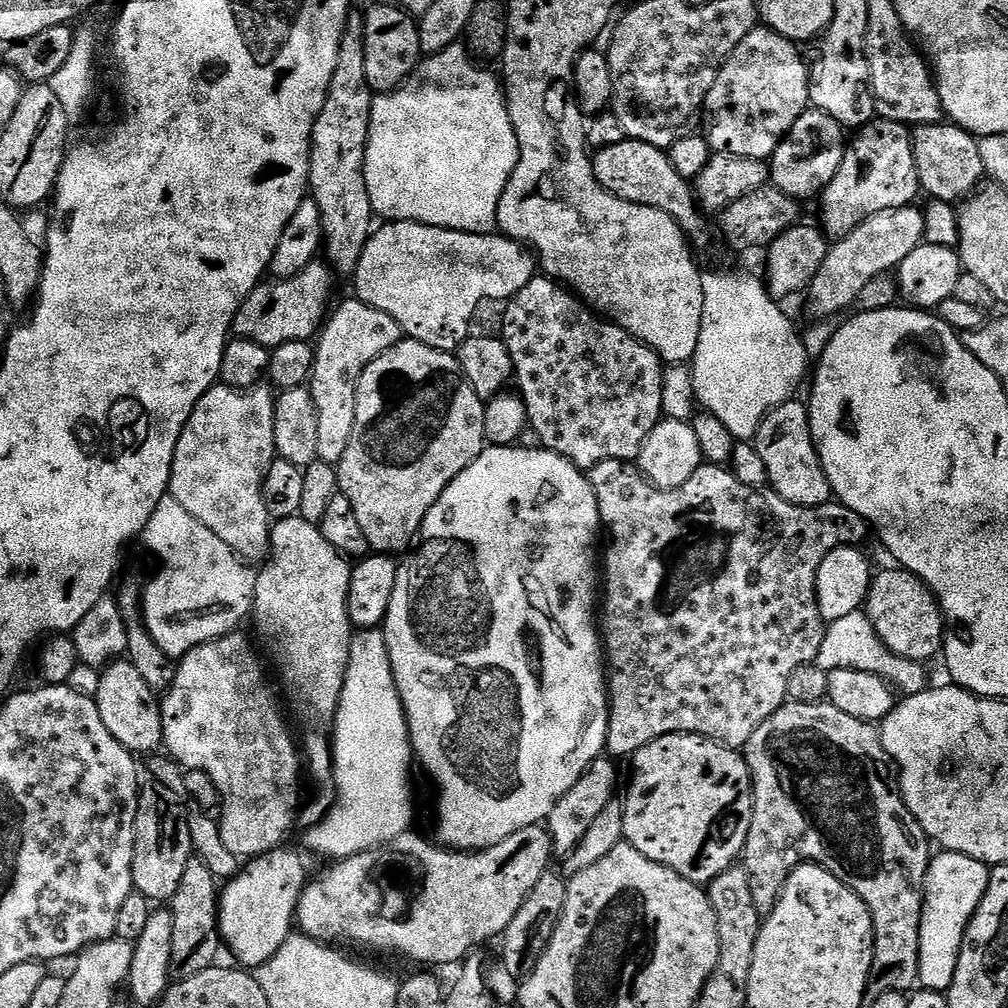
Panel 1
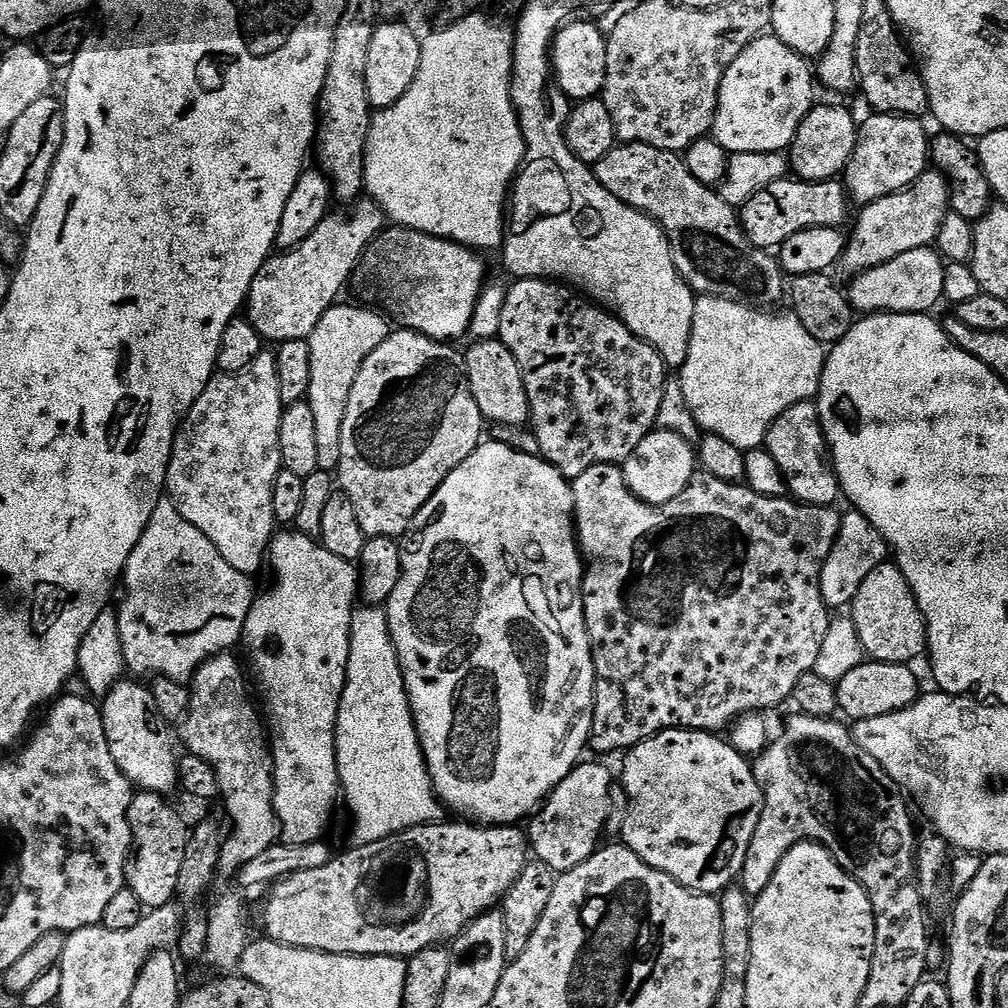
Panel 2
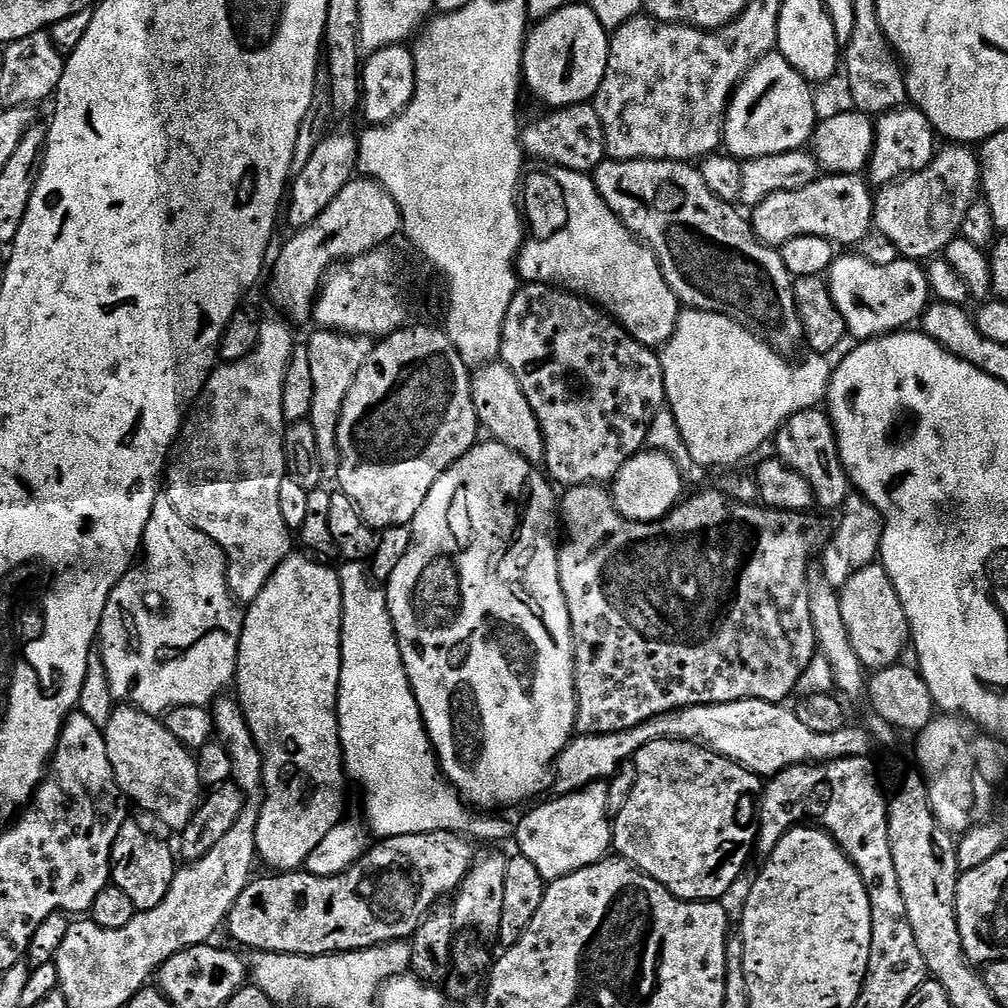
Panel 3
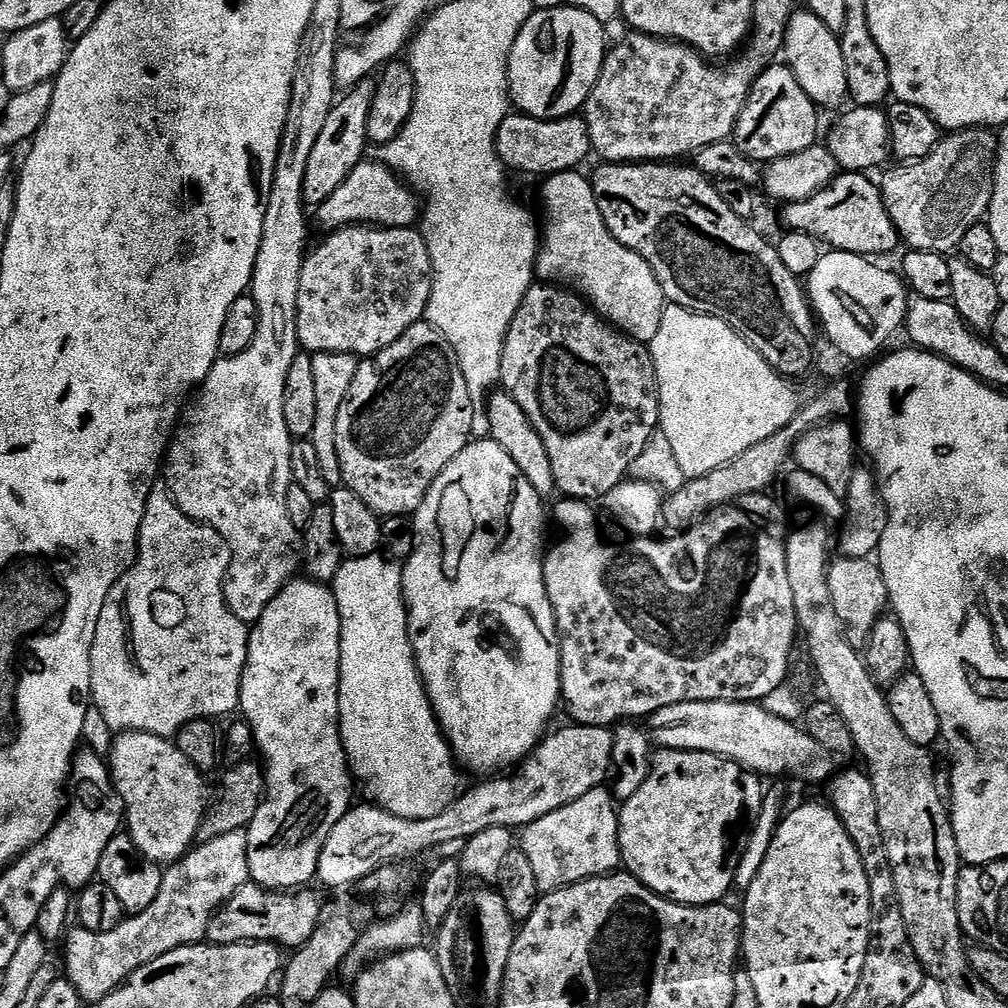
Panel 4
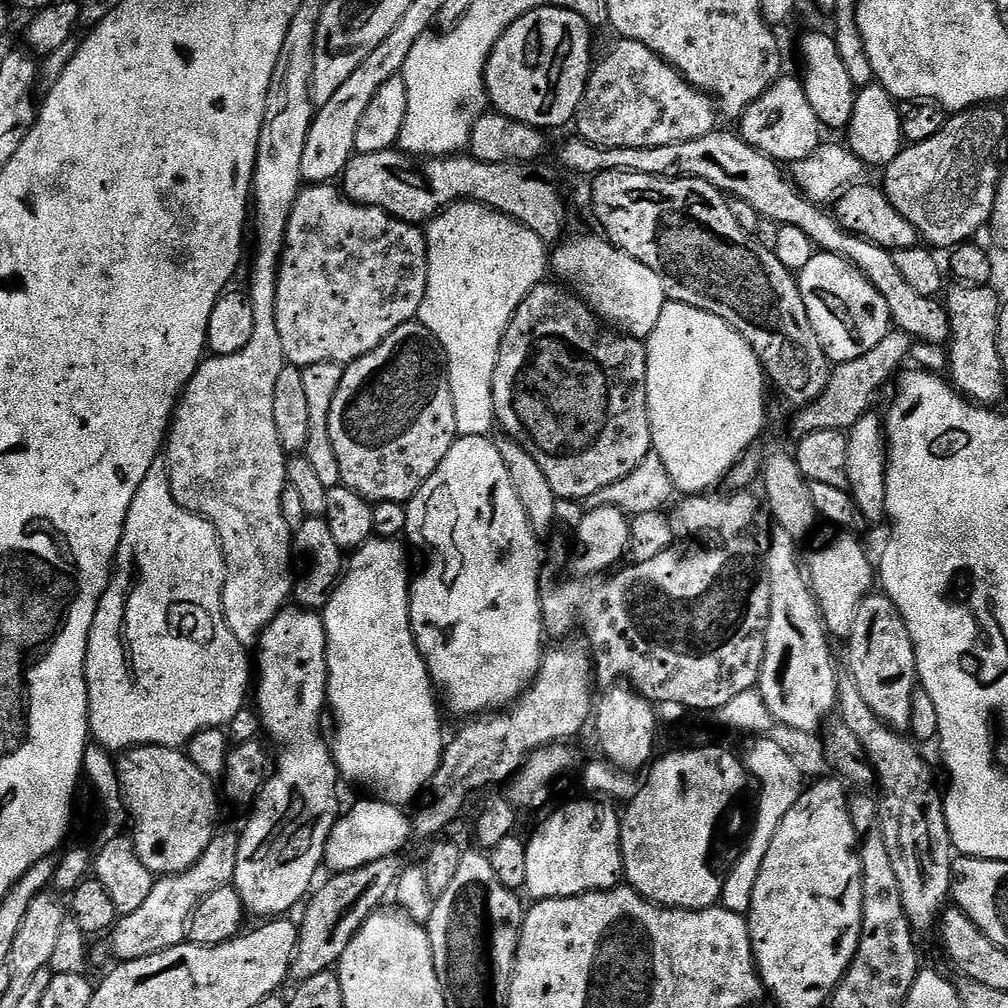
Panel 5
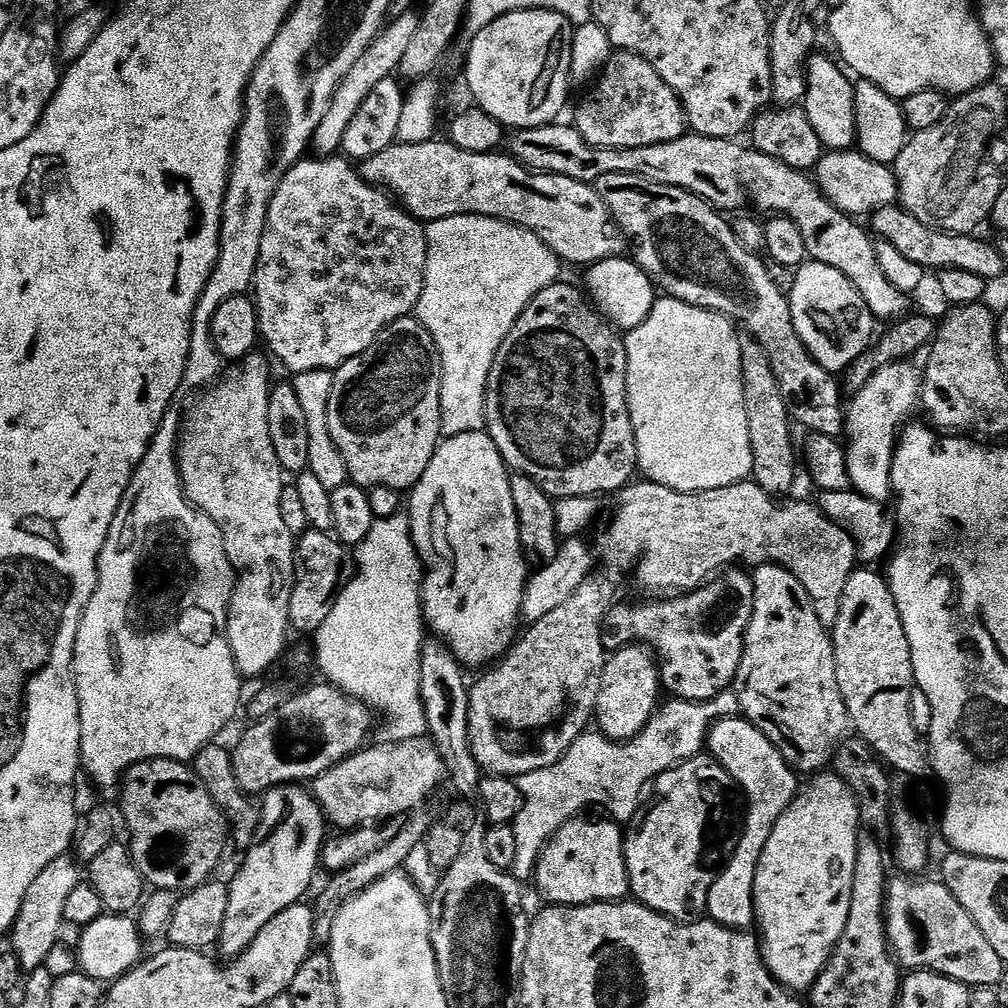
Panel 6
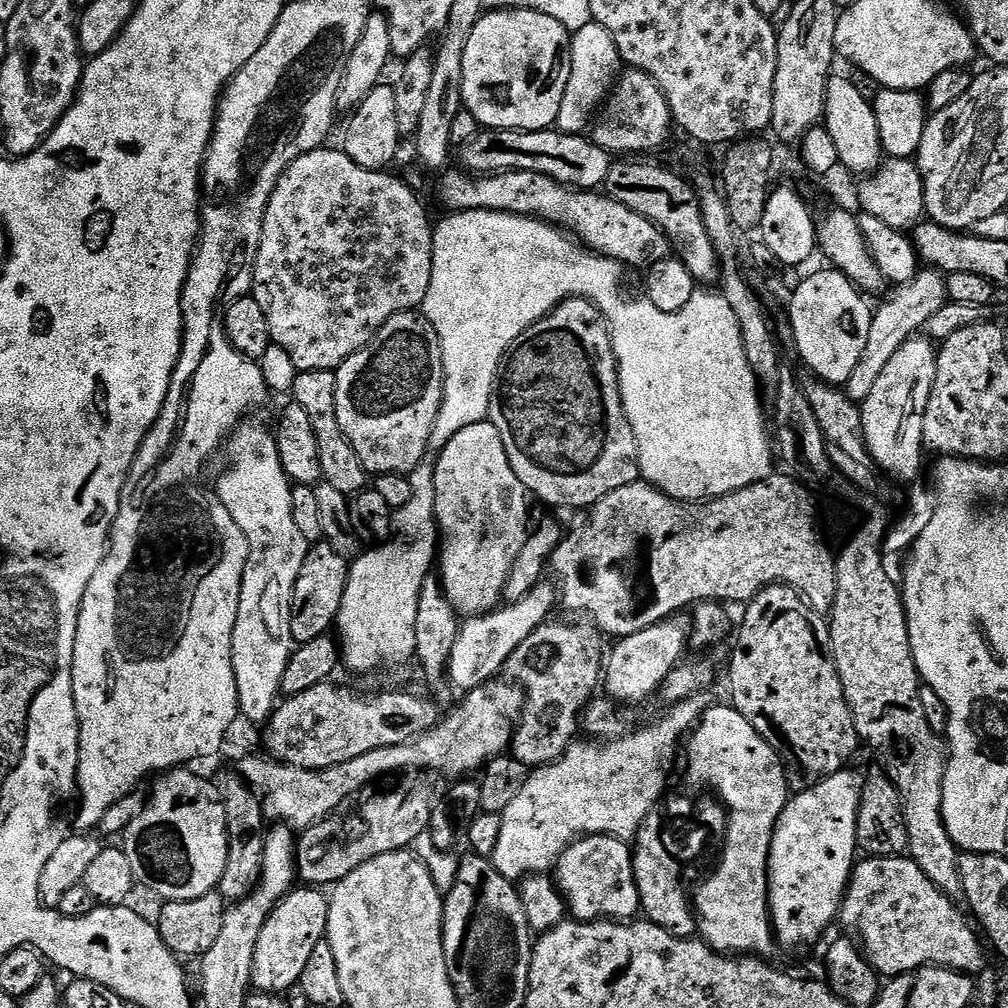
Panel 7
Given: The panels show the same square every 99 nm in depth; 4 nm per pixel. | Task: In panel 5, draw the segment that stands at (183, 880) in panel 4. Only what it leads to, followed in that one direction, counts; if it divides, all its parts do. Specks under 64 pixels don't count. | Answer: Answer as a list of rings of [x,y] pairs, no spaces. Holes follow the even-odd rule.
[[[220,834],[210,842],[210,846],[206,846],[202,858],[198,858],[194,866],[179,872],[177,876],[159,877],[153,883],[150,898],[146,898],[146,902],[142,902],[134,914],[120,916],[111,929],[112,952],[117,956],[115,959],[123,962],[146,958],[185,943],[193,910],[214,890],[227,888],[235,881],[237,862],[237,837]]]

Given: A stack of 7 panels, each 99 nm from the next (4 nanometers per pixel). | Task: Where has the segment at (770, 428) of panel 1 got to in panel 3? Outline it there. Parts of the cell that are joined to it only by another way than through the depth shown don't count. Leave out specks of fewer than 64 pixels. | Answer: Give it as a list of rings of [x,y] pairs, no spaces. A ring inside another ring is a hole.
[[[807,408],[791,416],[774,437],[775,455],[802,476],[812,491],[813,501],[824,508],[839,510],[850,494],[850,481],[840,461],[836,431],[827,411]]]

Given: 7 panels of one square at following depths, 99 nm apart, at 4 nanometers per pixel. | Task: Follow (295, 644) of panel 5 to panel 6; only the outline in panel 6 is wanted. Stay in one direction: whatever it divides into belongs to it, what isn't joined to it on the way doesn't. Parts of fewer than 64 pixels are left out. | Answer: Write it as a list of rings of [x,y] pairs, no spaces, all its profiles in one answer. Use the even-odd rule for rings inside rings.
[[[281,786],[269,788],[263,800],[259,824],[243,853],[244,865],[230,880],[226,918],[222,918],[218,941],[218,949],[224,958],[240,956],[250,942],[258,938],[258,930],[262,930],[270,918],[301,903],[312,884],[316,868],[318,872],[320,853],[326,839],[326,821],[315,796],[304,786]]]

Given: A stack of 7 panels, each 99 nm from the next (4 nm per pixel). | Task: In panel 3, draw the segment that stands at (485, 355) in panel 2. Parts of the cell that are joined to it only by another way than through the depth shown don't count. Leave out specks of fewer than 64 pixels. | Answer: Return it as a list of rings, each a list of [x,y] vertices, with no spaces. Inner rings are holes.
[[[503,362],[481,364],[471,373],[472,397],[479,427],[489,432],[491,439],[497,444],[514,450],[522,458],[534,465],[544,464],[544,435],[540,429],[534,410],[530,410],[530,402],[526,402],[526,394],[522,394],[522,386],[518,386],[518,378]]]

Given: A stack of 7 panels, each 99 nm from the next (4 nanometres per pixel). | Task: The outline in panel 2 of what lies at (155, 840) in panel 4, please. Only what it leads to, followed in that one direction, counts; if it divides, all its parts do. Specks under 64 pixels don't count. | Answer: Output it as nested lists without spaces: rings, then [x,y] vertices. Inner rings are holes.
[[[125,678],[103,697],[106,742],[110,746],[110,754],[114,754],[114,762],[118,762],[118,770],[122,770],[122,774],[126,774],[126,778],[137,789],[169,794],[168,792],[177,791],[178,788],[178,752],[172,749],[172,740],[164,729],[167,727],[156,711],[151,687],[144,685],[143,688],[140,684],[143,683]]]

